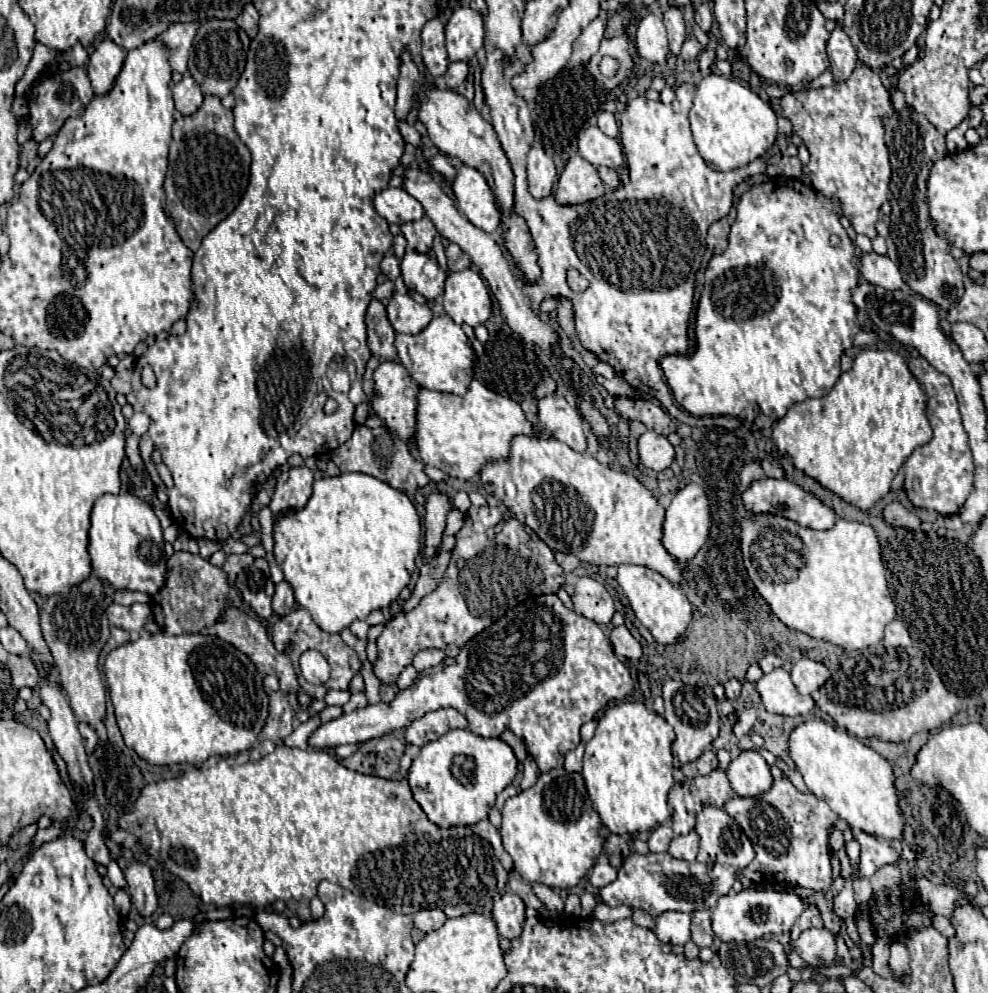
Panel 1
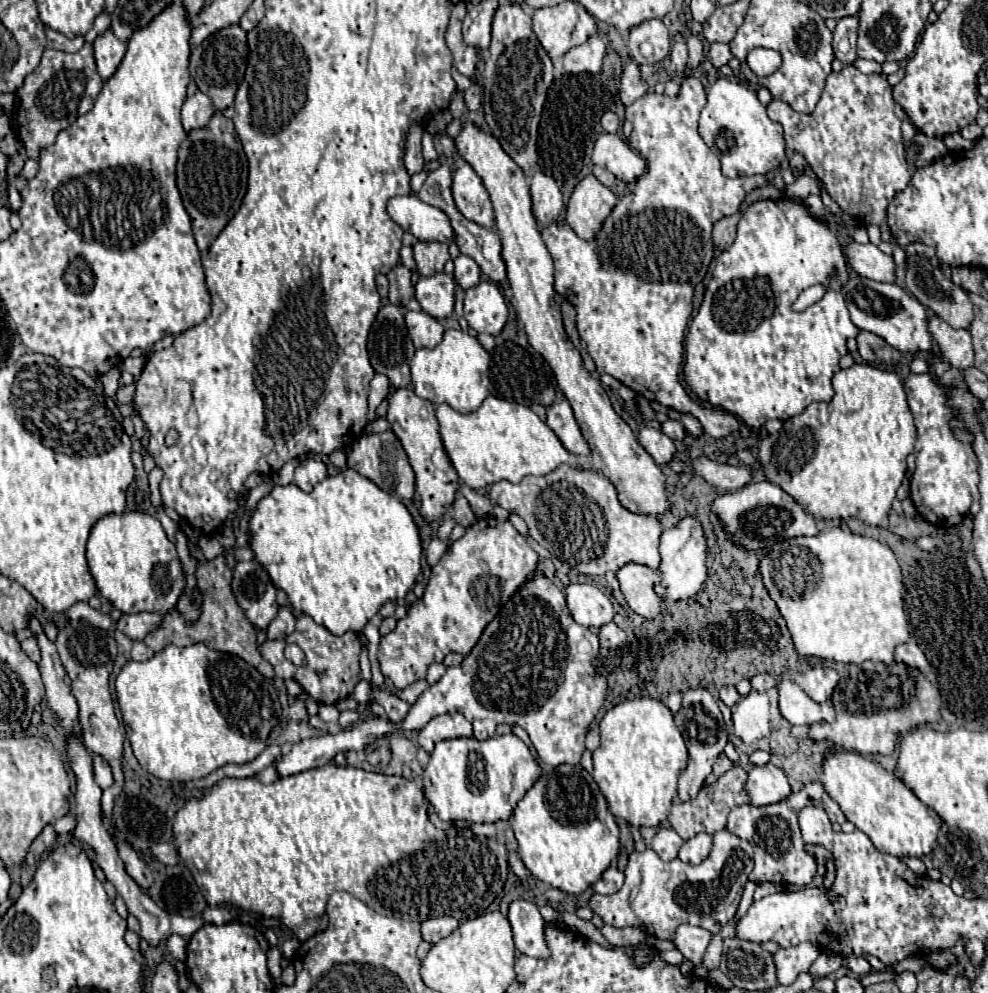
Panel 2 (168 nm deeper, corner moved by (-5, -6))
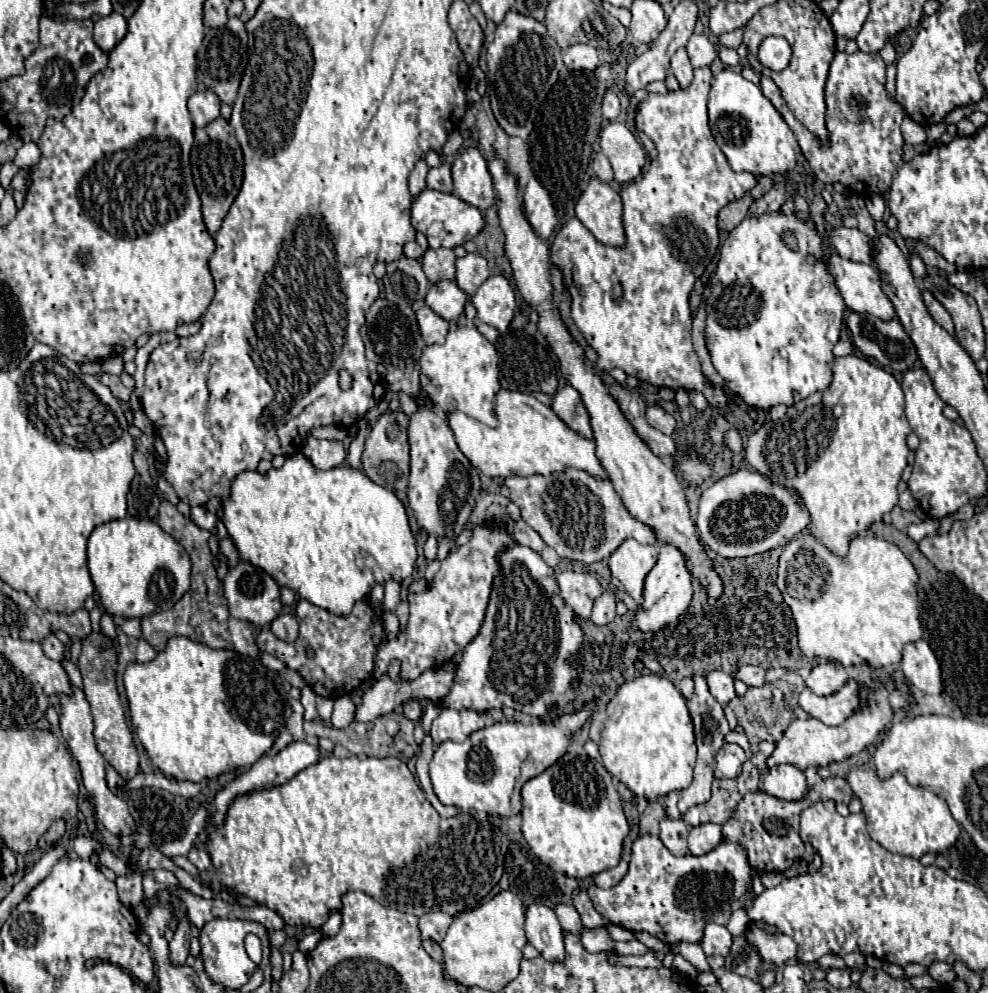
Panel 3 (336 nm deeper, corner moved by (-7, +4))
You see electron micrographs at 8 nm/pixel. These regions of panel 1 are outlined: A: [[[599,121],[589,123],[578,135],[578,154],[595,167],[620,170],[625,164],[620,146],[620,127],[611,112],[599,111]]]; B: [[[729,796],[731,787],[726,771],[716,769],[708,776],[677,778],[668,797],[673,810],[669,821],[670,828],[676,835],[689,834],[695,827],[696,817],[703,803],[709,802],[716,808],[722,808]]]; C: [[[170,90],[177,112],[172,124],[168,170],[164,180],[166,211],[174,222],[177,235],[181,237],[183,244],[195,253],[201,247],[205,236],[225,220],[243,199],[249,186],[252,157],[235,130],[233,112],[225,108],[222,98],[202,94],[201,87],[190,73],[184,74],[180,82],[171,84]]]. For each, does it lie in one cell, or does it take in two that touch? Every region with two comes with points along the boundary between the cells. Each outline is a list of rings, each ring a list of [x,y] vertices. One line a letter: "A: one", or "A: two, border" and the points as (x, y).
A: two, border (596, 122), (597, 126), (606, 135), (618, 139)
B: one
C: two, border (204, 95), (202, 102), (192, 113), (185, 115), (177, 112)

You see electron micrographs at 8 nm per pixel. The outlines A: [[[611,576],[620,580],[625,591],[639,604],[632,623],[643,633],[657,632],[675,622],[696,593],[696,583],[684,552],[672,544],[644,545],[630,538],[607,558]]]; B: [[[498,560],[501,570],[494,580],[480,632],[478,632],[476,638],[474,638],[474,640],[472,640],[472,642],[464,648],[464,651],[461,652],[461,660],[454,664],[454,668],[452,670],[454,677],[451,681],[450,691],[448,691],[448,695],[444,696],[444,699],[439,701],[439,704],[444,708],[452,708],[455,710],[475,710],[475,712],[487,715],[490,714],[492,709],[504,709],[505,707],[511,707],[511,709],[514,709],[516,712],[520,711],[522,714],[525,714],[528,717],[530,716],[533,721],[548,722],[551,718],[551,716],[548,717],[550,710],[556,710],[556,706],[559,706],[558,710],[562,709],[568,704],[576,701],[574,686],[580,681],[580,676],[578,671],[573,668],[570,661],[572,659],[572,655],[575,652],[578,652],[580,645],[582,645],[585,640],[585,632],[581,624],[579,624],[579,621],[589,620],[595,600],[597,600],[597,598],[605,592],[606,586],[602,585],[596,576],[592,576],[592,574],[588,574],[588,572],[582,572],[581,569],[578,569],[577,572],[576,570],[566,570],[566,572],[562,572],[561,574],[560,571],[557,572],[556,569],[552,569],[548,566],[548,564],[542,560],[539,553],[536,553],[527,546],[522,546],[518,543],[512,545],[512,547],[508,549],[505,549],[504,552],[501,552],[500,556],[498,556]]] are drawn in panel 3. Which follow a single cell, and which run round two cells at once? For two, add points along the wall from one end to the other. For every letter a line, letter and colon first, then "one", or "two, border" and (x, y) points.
A: two, border (659, 545), (657, 560), (644, 578), (643, 597), (640, 604)
B: two, border (556, 571), (556, 583), (559, 587), (559, 594), (563, 602), (580, 619)

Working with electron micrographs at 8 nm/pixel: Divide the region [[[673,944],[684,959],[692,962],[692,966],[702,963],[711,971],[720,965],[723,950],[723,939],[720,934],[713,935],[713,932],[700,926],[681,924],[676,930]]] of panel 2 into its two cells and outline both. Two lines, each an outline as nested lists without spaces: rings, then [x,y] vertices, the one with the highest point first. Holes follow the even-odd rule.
[[[681,924],[676,930],[673,944],[675,949],[682,953],[684,959],[692,962],[692,966],[696,966],[703,962],[711,941],[713,941],[713,932],[700,926]]]
[[[720,934],[713,935],[713,941],[710,942],[703,958],[702,964],[707,970],[711,971],[718,968],[721,961],[723,950],[723,939]]]

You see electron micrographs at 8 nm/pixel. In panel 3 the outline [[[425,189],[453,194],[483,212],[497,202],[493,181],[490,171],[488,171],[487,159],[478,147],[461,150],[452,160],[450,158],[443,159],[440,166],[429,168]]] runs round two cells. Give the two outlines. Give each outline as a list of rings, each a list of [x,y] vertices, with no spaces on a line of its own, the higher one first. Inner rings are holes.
[[[478,147],[461,150],[452,158],[453,195],[485,212],[497,202],[487,159]]]
[[[450,158],[443,159],[442,164],[438,167],[429,168],[425,189],[453,194],[451,169],[452,160]]]

